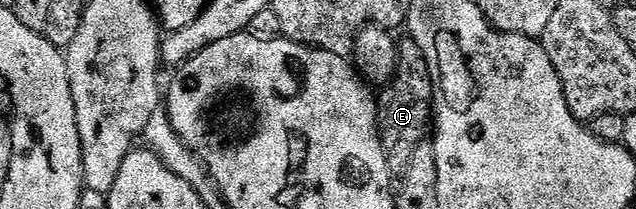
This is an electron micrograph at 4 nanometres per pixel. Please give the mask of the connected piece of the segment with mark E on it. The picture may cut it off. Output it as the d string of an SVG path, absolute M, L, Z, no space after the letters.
M403 39L400 44L400 67L394 83L387 84L377 97L378 137L382 139L391 177L406 176L420 146L427 143L435 99L436 80L431 65L413 40Z

